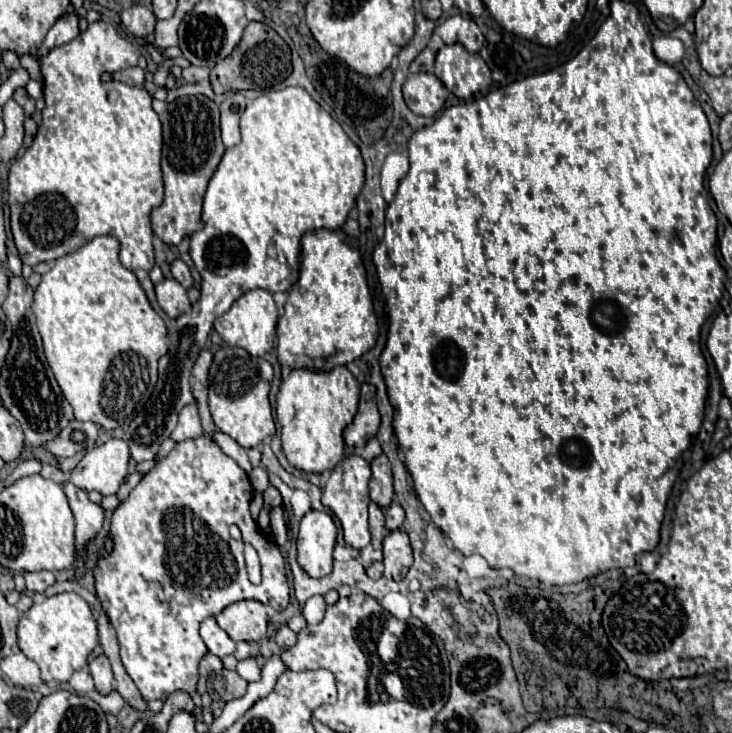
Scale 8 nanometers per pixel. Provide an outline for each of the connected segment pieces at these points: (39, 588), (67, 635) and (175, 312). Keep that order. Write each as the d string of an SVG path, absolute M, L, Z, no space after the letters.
M41 570L41 572L25 572L25 582L27 582L27 590L35 592L35 594L43 594L49 586L55 584L55 576L53 572Z
M61 592L45 598L41 604L35 602L19 620L19 648L31 658L39 670L43 682L67 682L73 672L87 666L89 654L99 644L97 620L91 606L75 592Z
M163 280L155 286L155 294L157 294L157 302L163 308L163 312L169 318L177 318L185 312L191 310L191 302L187 296L187 290L183 286L179 286L179 282L171 280Z

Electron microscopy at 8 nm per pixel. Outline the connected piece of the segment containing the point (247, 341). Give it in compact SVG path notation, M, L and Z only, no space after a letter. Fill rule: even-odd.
M253 288L245 292L241 298L233 302L233 306L213 322L213 328L221 336L221 340L229 346L239 346L253 356L265 356L275 346L275 326L277 326L279 310L275 306L273 296L263 288Z

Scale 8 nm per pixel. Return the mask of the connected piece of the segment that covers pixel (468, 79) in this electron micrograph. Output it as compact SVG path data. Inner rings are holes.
M443 46L437 52L435 76L457 98L469 98L473 94L485 94L493 84L491 70L479 54L469 54L463 46Z

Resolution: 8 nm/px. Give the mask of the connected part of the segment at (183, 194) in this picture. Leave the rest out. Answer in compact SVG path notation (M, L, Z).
M185 96L167 106L169 118L163 118L163 184L165 184L165 198L159 208L151 212L151 228L153 234L159 236L165 244L177 246L185 236L191 236L199 228L203 228L201 222L201 206L203 206L203 196L207 190L207 184L219 166L225 146L221 144L221 130L219 130L219 108L213 100L205 96Z

